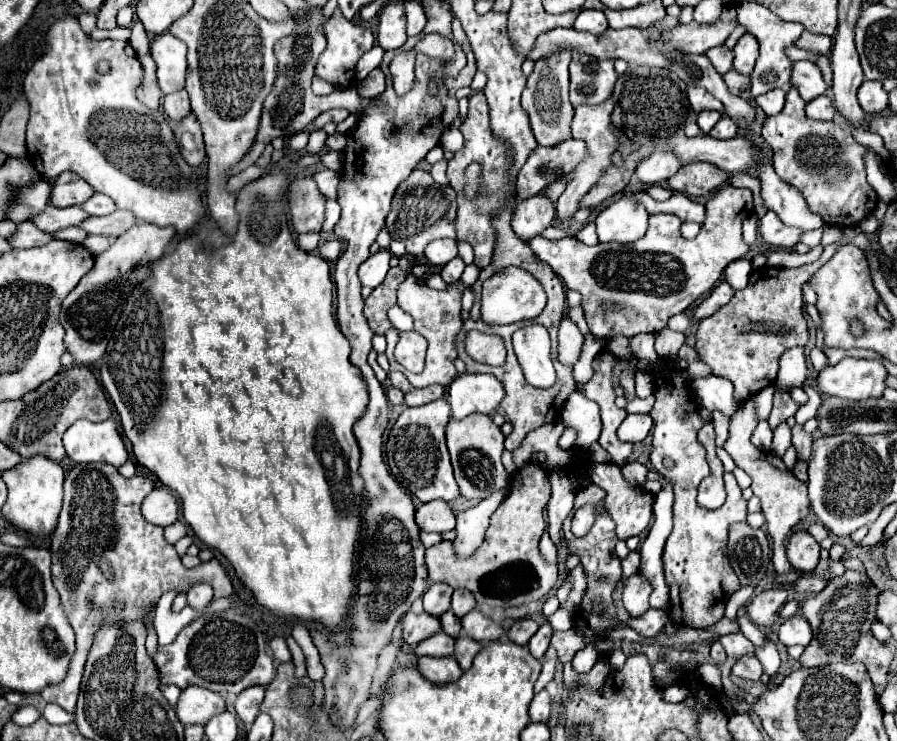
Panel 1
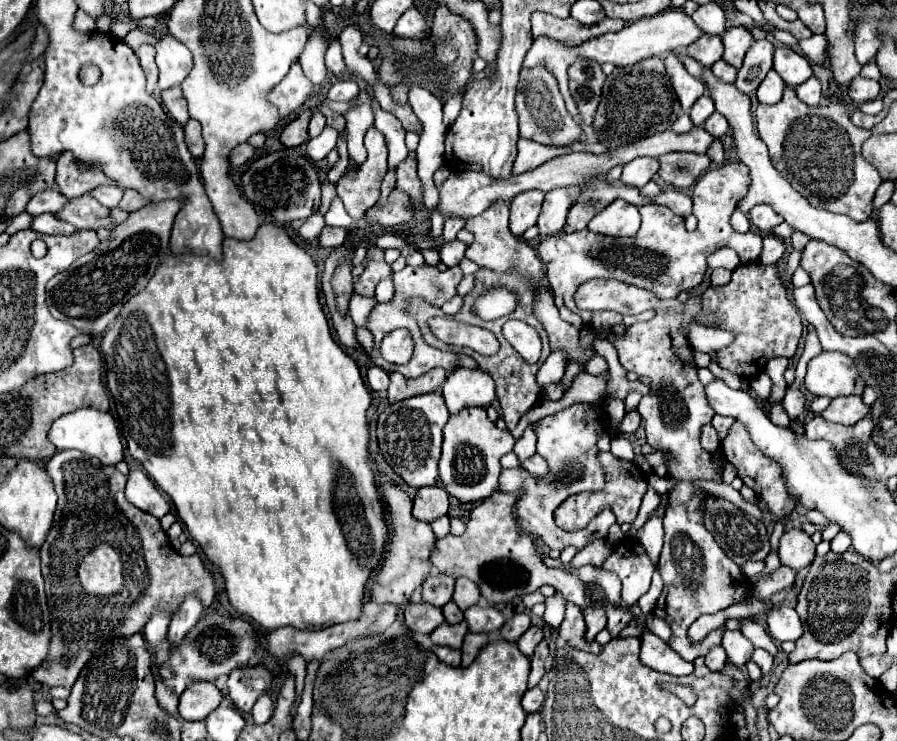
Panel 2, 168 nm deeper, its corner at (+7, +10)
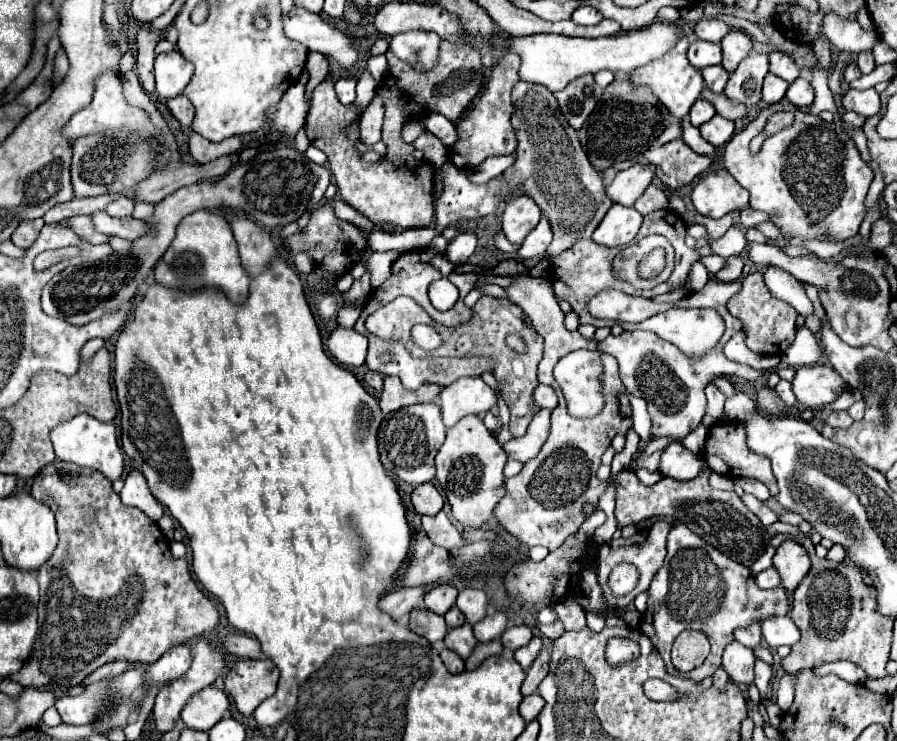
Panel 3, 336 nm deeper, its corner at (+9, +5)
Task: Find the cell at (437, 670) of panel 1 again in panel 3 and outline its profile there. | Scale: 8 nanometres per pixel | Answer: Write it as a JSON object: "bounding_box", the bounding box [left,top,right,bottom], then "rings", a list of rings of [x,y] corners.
{"bounding_box":[441,649,465,673],"rings":[[[443,649],[443,651],[441,651],[441,659],[443,659],[445,667],[447,667],[451,673],[461,673],[461,671],[465,671],[465,661],[463,661],[457,653],[453,653],[451,649]]]}

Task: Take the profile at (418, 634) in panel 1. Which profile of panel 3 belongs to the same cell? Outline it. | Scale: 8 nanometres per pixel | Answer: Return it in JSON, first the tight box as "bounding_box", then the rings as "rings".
{"bounding_box":[409,609,447,643],"rings":[[[413,609],[409,629],[421,637],[427,637],[431,643],[439,643],[447,635],[445,619],[427,609]]]}

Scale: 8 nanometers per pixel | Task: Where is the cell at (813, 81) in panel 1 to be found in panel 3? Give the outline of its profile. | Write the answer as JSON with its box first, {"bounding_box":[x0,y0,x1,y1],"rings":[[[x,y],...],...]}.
{"bounding_box":[769,51,801,83],"rings":[[[781,51],[769,53],[769,69],[773,75],[785,79],[787,83],[793,83],[801,75],[801,69],[793,61],[793,57],[787,53],[781,53]]]}

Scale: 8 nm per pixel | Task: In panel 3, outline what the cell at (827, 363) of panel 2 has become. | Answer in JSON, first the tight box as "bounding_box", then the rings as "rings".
{"bounding_box":[793,365,849,409],"rings":[[[827,365],[801,367],[793,379],[793,393],[797,401],[809,409],[833,403],[847,389],[849,385],[841,379],[841,375]]]}

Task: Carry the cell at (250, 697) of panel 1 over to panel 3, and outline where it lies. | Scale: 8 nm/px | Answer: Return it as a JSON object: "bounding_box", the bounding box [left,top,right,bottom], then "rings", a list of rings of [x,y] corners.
{"bounding_box":[225,659,279,717],"rings":[[[241,659],[229,669],[225,689],[235,701],[239,713],[249,717],[267,697],[275,693],[277,679],[279,671],[269,659]]]}

